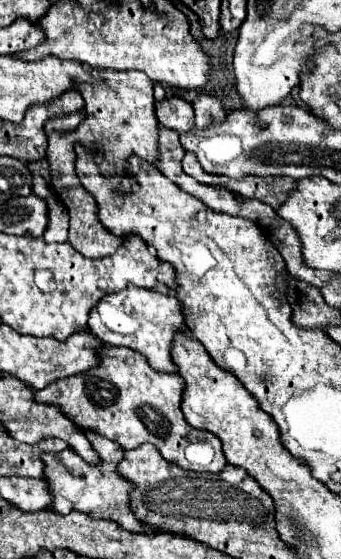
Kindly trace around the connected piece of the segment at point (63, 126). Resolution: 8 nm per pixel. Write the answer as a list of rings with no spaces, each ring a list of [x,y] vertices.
[[[72,114],[72,116],[62,116],[62,118],[56,118],[56,120],[50,120],[50,122],[46,124],[46,134],[50,134],[52,130],[66,132],[66,130],[70,130],[70,128],[76,128],[82,118],[84,118],[84,114]]]

